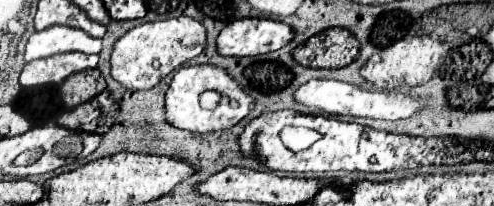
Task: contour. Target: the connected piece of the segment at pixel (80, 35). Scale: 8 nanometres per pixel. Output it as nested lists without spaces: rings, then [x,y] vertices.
[[[51,25],[43,31],[35,31],[25,49],[25,61],[35,61],[43,57],[51,57],[67,51],[83,51],[83,53],[99,53],[101,39],[89,37],[85,31],[75,27]]]

